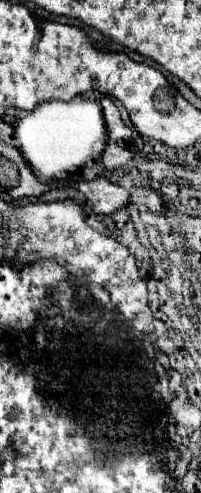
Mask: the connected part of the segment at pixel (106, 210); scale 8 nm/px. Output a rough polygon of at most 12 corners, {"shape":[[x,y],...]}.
{"shape":[[106,177],[90,181],[94,211],[110,215],[130,193]]}

